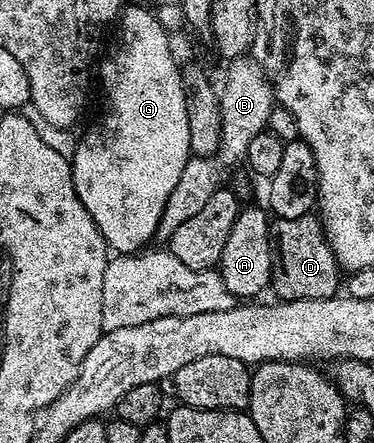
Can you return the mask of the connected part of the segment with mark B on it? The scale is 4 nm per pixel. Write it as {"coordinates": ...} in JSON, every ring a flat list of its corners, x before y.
{"coordinates":[[245,54,231,61,227,65,228,73,224,76,224,88,219,89,220,109,222,110,222,138,220,148,211,156,193,155,186,162,186,170,182,170,182,178,178,178,178,186,170,193,168,205,160,219,160,225,155,234,155,239,166,242,189,218,194,218,202,206,222,186,220,180,224,172,231,170,235,164,245,163,248,151,250,150,250,138,254,134,265,131,270,118,270,110,274,107,272,85,264,76,264,71,258,66,258,62,252,59,251,55]]}

